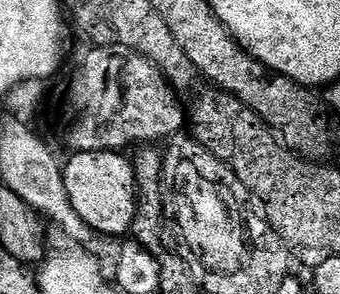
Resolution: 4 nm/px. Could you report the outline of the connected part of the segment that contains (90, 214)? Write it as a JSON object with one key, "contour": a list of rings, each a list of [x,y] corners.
{"contour":[[[117,150],[74,151],[73,157],[63,164],[67,198],[75,206],[75,214],[87,222],[94,233],[105,236],[121,236],[137,220],[139,189],[132,159],[121,156]]]}

